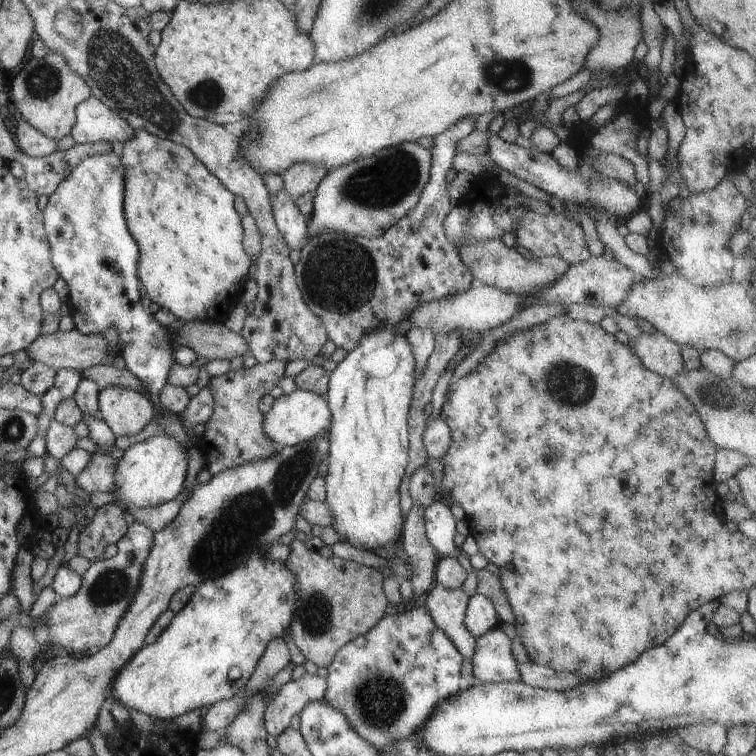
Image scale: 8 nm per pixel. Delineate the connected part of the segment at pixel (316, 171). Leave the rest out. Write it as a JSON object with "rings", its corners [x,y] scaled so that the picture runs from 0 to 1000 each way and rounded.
{"rings":[[[392,214],[370,233],[376,239],[376,250],[392,266],[405,254],[418,254],[423,239],[431,233],[431,225],[421,222],[418,214]]]}

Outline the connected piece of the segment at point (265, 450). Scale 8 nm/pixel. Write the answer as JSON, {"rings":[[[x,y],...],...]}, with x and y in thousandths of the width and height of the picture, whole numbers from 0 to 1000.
{"rings":[[[362,475],[352,481],[340,480],[332,487],[319,485],[315,489],[302,489],[294,497],[278,499],[274,512],[283,521],[283,545],[270,561],[272,569],[265,579],[265,587],[279,630],[302,619],[328,614],[339,606],[357,606],[370,595],[365,585],[349,574],[349,548],[343,537],[347,524],[357,521],[374,501],[378,483],[376,476]]]}

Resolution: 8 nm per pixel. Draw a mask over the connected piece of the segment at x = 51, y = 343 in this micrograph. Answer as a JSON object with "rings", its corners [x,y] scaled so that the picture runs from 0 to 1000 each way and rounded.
{"rings":[[[98,434],[93,438],[77,437],[71,439],[71,442],[50,444],[50,447],[46,447],[33,460],[33,466],[40,471],[41,479],[56,479],[56,481],[69,484],[69,487],[73,487],[74,489],[89,487],[106,492],[127,483],[147,481],[151,474],[157,468],[159,450],[155,451],[155,455],[151,459],[149,470],[142,470],[144,467],[143,456],[143,450],[140,450],[138,440],[108,442]]]}

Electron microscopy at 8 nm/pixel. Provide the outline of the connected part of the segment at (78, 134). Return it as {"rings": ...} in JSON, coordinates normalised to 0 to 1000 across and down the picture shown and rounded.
{"rings":[[[122,127],[104,135],[99,149],[101,161],[94,179],[103,190],[124,190],[138,185],[159,193],[167,185],[177,183],[181,173],[164,156],[148,148],[138,135]]]}

